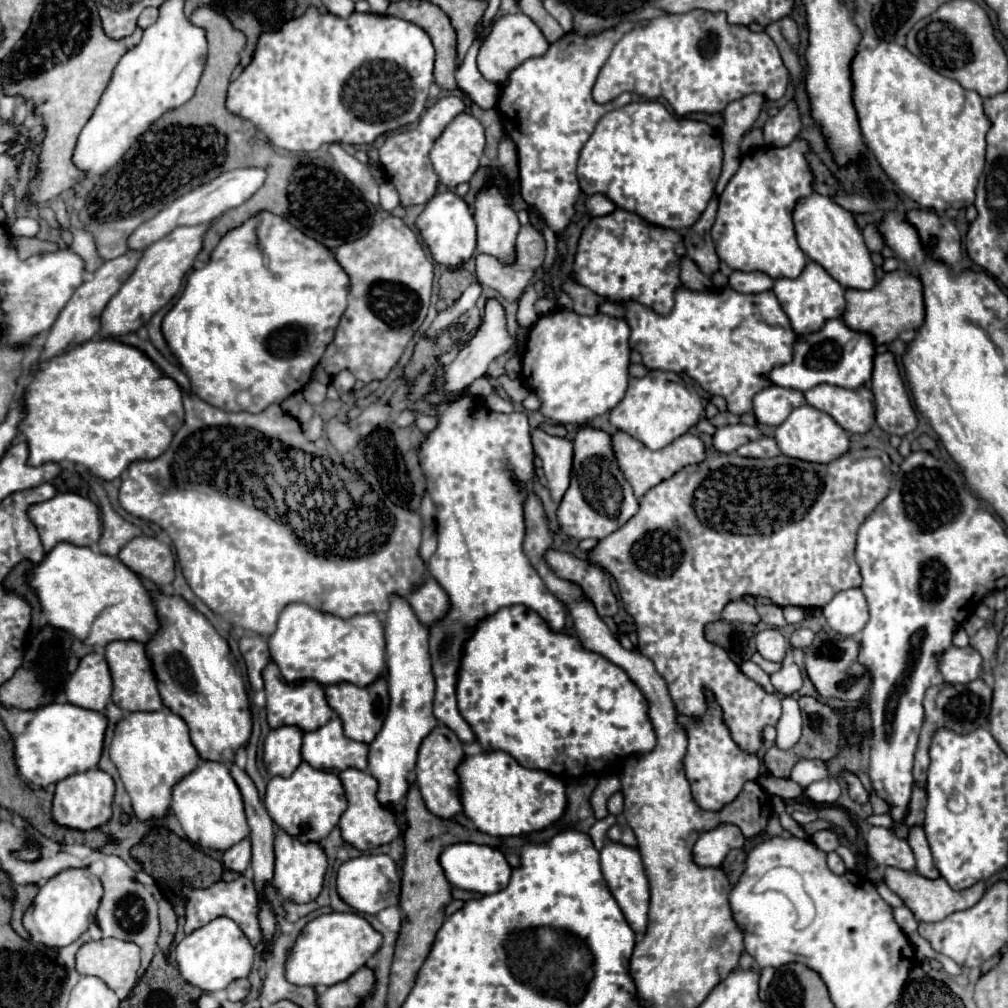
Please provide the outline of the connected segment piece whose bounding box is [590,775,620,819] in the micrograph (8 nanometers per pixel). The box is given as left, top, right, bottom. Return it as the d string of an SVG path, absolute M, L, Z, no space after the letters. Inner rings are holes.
M608 775L608 777L600 779L600 783L596 785L596 789L590 797L590 805L592 805L592 811L594 811L596 819L604 819L604 815L608 815L606 801L616 791L620 791L620 779L616 775Z

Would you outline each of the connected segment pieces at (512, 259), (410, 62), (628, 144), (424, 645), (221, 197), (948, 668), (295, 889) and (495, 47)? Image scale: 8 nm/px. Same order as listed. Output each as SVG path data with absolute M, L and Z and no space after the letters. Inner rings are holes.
M484 189L476 197L474 221L478 227L476 251L492 255L502 265L516 263L516 235L520 229L514 209L496 193L496 189Z
M310 7L302 17L298 17L296 21L288 21L288 25L282 25L280 31L276 33L264 33L258 41L256 53L250 61L250 65L242 71L242 75L230 83L228 89L228 99L226 105L234 115L240 115L248 121L252 121L260 131L266 133L266 137L272 141L272 145L292 151L292 153L308 153L308 151L316 151L320 149L322 143L352 143L352 145L372 145L374 139L386 131L394 131L398 127L410 125L414 121L418 121L424 105L426 105L426 97L428 97L428 89L434 81L432 77L432 69L434 69L434 47L432 41L428 37L428 33L424 29L420 29L418 25L398 19L398 17L386 17L386 15L372 15L372 13L352 13L352 17L342 19L336 17L332 13L318 13L314 7Z
M636 101L608 111L578 159L578 181L586 195L602 193L616 207L668 229L688 229L698 221L720 171L720 133L702 121L678 119L658 101Z
M390 595L390 609L386 611L386 661L388 661L390 709L374 743L368 745L368 771L378 781L378 791L376 791L378 801L382 803L382 807L392 809L392 813L398 817L400 833L404 833L406 821L404 821L404 807L400 803L410 789L410 773L414 771L414 765L416 765L416 749L420 747L420 741L438 725L438 719L432 713L434 677L432 677L432 667L428 661L428 627L424 627L418 621L408 601L402 599L400 595Z
M242 167L242 169L232 169L232 171L226 171L226 173L220 173L212 181L206 181L206 183L198 185L196 189L192 189L190 193L186 193L184 197L176 199L172 205L164 207L150 221L142 223L132 233L132 237L128 239L128 247L130 249L146 249L148 245L152 245L154 241L158 241L160 237L166 237L172 229L180 227L180 225L208 223L208 221L220 217L222 213L226 213L228 209L234 209L234 207L242 205L244 201L248 201L264 185L264 181L266 181L266 171L262 167Z
M948 647L948 651L942 651L938 653L938 671L940 675L944 677L946 683L968 683L968 681L974 681L976 677L980 677L980 669L982 669L982 657L980 653L976 653L972 647Z
M280 833L274 841L274 877L272 885L276 891L292 903L308 903L318 897L324 883L326 873L326 855L318 843L300 843L296 837L288 837L288 833Z
M524 13L504 15L504 17L498 17L492 23L490 35L484 39L484 43L480 47L480 53L478 53L478 69L480 69L480 73L488 81L492 81L496 85L506 85L508 75L518 65L522 65L526 59L546 55L548 47L550 47L550 43L546 41L544 33L538 29L538 25L528 15L524 15Z

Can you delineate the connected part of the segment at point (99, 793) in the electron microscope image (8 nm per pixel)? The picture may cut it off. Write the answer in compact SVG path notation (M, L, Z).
M88 769L66 777L56 785L52 801L52 821L66 829L90 831L102 827L112 817L112 799L114 799L114 781L108 773L100 769Z

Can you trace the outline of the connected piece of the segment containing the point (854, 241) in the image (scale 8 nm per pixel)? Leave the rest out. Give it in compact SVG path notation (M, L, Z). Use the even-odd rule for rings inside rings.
M812 193L796 203L792 219L794 229L798 225L798 245L812 261L820 263L846 289L872 289L872 285L876 283L874 265L850 211L836 205L830 197Z

